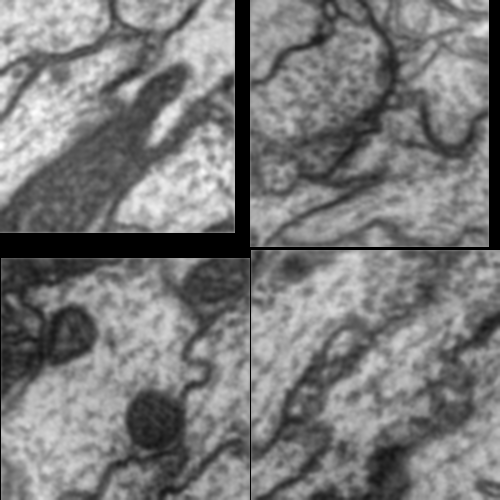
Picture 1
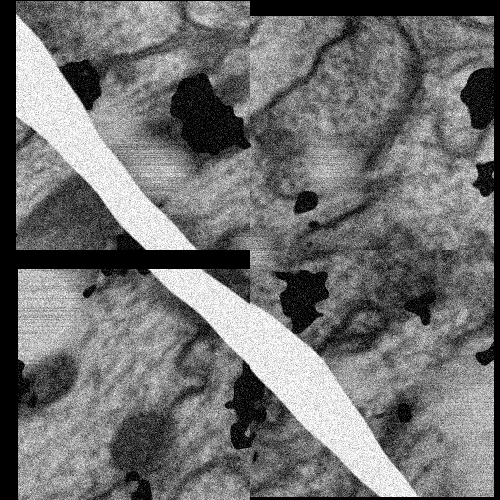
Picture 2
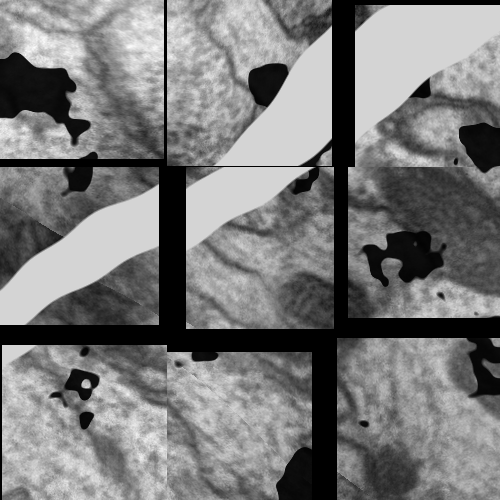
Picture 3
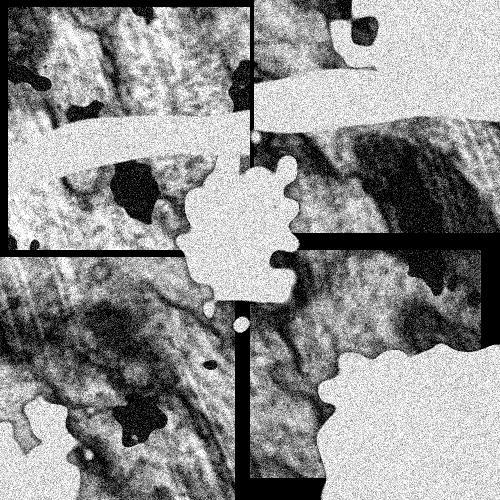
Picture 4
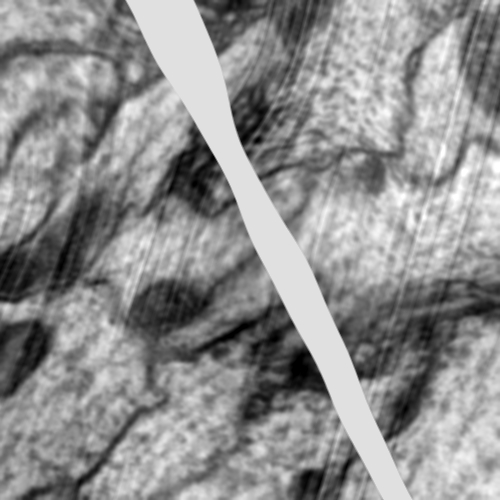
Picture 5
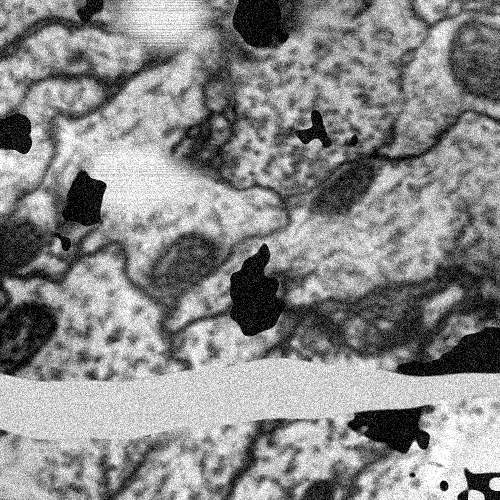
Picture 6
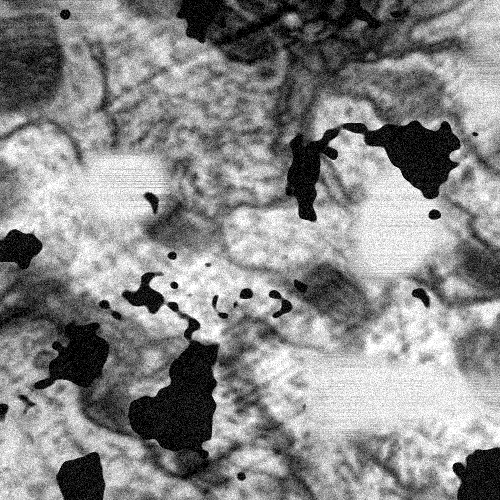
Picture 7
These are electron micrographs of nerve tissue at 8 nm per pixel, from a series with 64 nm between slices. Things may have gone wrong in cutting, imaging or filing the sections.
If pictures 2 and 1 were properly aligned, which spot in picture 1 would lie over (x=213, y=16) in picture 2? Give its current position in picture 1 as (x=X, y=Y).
(x=136, y=15)

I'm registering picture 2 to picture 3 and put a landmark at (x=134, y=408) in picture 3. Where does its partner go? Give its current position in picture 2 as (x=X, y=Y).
(x=383, y=358)

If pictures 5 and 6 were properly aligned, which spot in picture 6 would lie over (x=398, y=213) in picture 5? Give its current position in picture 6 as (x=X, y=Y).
(x=389, y=193)

